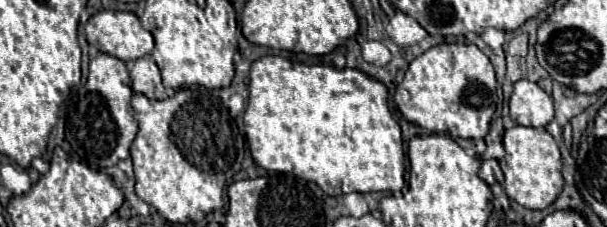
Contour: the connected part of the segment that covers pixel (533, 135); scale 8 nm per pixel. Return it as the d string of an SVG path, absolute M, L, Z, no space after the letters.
M511 127L503 135L505 157L499 161L505 175L505 193L509 199L521 203L527 209L549 207L563 189L561 177L561 153L555 139L545 129L535 127Z

